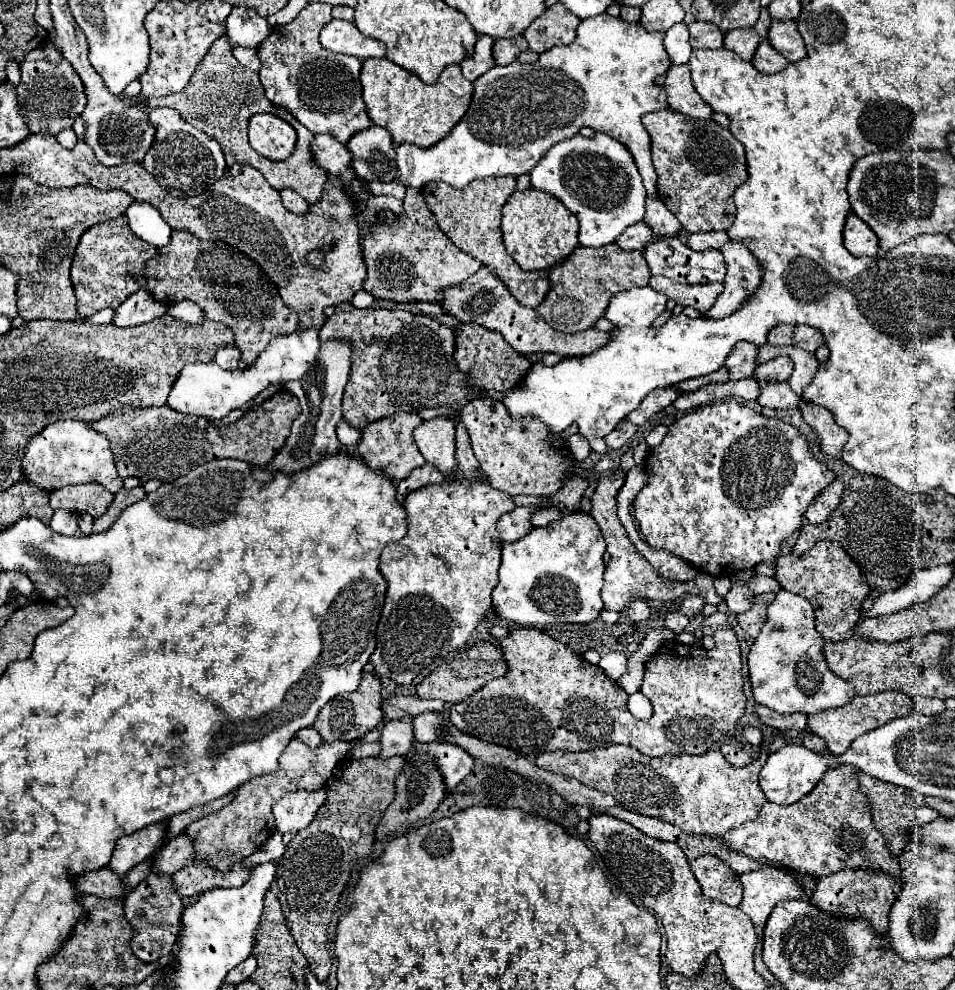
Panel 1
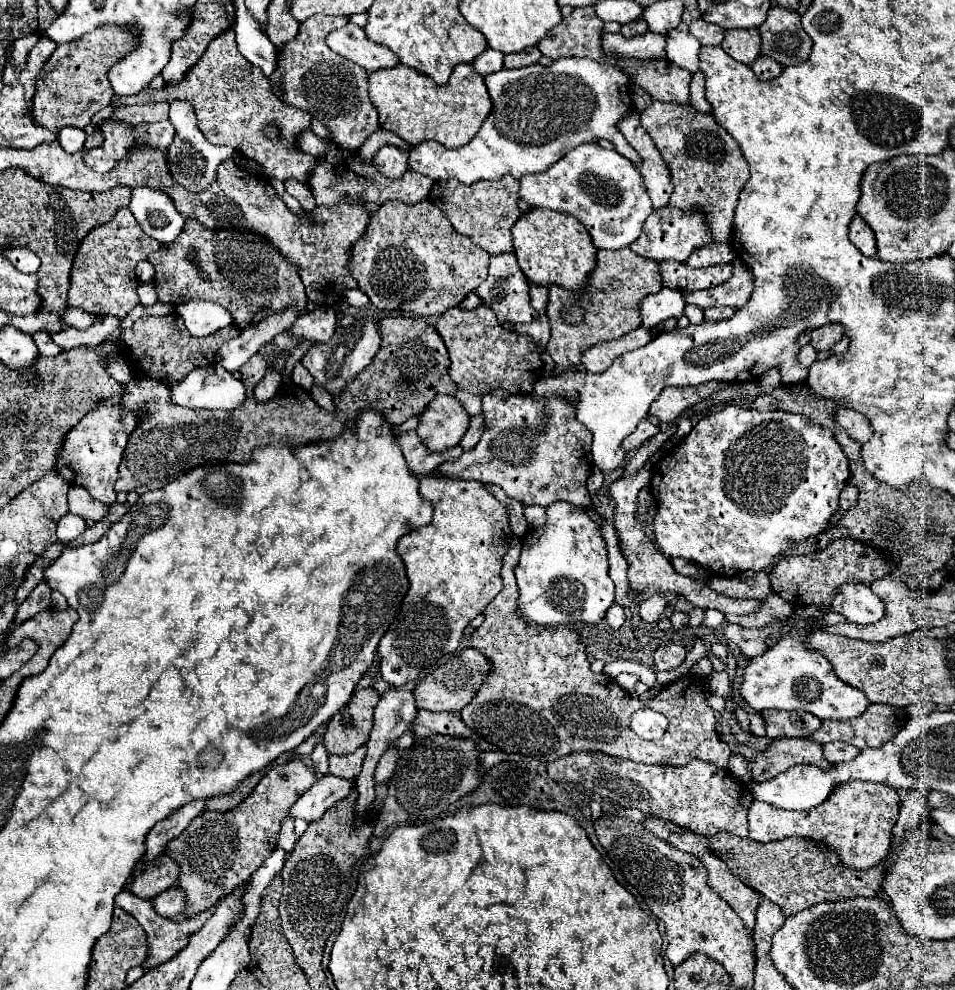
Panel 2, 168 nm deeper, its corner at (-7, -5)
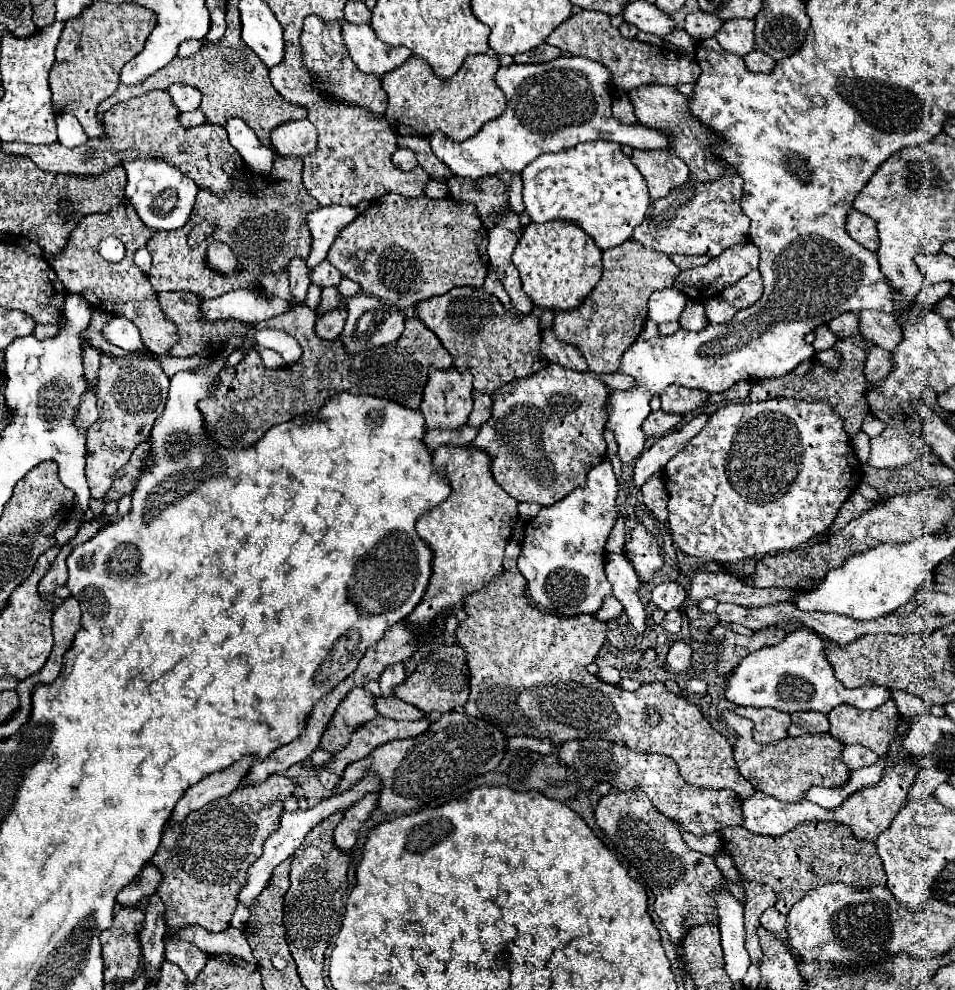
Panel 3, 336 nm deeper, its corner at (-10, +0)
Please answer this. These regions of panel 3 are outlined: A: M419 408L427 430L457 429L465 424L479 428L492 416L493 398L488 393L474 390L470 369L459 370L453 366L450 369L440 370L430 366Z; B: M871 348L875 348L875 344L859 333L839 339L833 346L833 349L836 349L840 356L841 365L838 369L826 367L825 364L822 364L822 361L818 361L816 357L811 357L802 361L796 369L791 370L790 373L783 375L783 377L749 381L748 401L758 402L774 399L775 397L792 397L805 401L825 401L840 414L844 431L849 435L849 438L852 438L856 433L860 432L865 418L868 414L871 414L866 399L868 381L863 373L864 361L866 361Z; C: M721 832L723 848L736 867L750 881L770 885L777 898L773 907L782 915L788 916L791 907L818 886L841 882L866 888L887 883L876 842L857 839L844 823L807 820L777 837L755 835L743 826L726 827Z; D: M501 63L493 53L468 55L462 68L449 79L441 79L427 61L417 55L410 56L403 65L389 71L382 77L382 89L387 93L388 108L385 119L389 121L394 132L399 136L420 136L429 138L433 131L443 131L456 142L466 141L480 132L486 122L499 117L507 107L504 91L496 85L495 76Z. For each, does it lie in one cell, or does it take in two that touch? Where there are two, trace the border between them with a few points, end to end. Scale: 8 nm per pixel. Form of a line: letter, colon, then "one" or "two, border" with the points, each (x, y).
A: two, border (473, 389), (472, 407), (467, 416), (467, 423)
B: one
C: one
D: one

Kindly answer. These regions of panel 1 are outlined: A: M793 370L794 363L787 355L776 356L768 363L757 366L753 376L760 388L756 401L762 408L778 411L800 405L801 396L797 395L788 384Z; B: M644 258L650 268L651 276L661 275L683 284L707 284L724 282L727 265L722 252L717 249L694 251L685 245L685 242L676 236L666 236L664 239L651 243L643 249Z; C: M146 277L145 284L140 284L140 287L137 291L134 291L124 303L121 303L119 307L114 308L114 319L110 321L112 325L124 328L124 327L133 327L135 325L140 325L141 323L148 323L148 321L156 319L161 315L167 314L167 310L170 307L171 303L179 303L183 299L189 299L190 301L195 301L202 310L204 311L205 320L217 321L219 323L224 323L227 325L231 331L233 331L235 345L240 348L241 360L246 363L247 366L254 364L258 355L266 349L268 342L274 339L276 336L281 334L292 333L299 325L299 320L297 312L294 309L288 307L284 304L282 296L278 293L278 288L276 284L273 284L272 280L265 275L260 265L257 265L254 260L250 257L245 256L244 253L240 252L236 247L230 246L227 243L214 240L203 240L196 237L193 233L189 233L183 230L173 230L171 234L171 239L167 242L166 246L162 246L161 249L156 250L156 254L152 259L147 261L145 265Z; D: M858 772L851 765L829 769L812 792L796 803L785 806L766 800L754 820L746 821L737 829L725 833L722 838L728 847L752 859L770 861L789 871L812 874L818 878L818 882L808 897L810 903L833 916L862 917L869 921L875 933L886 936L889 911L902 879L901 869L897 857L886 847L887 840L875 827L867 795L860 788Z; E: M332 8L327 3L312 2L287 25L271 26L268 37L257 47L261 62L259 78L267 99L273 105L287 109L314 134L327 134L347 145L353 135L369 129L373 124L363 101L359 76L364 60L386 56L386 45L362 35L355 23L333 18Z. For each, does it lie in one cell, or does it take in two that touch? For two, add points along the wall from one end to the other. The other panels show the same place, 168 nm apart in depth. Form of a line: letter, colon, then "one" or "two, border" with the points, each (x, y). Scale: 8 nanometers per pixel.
A: two, border (757, 380), (765, 379), (773, 383), (783, 380), (787, 382)
B: one
C: two, border (146, 283), (147, 290), (168, 307)
D: two, border (818, 878), (846, 868), (872, 868), (889, 872), (898, 882)
E: two, border (333, 18), (319, 31), (319, 42), (332, 52), (356, 56), (362, 62)

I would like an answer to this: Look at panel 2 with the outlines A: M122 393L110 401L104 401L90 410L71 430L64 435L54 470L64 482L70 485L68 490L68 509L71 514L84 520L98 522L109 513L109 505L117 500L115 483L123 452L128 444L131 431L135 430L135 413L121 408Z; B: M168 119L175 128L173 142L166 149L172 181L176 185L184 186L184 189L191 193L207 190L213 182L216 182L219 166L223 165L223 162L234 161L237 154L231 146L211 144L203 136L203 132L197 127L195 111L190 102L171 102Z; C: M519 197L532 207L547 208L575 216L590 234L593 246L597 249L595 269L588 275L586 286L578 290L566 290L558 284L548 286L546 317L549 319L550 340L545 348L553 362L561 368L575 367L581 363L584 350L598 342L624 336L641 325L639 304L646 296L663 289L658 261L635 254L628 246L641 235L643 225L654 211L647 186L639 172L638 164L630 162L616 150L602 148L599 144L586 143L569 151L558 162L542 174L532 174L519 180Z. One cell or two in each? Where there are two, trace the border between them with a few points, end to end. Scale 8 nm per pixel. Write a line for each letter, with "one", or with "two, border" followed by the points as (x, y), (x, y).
A: two, border (70, 485), (82, 485), (94, 497), (108, 505)
B: one
C: two, border (627, 247), (612, 249), (597, 249)

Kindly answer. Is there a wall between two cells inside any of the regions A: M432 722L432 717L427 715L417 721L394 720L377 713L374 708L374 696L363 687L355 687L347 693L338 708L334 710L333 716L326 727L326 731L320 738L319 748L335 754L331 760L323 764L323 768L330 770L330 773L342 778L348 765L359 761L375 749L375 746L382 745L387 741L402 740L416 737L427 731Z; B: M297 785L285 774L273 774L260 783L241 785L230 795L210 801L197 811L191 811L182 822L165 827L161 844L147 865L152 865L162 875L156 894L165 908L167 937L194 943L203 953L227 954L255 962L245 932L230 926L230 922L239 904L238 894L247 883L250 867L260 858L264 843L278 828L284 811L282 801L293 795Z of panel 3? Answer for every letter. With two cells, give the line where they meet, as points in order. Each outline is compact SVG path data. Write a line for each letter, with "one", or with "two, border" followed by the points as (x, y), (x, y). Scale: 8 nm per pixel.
A: two, border (379, 714), (359, 725), (349, 735), (346, 744), (334, 753)
B: two, border (229, 926), (219, 932), (209, 932), (203, 927), (194, 924), (183, 927), (170, 935)

